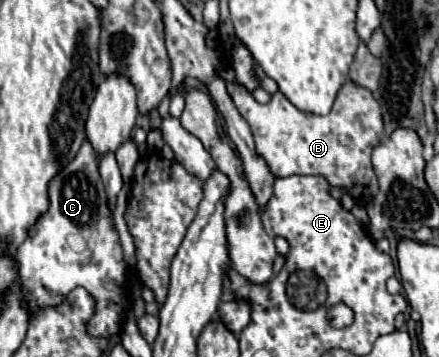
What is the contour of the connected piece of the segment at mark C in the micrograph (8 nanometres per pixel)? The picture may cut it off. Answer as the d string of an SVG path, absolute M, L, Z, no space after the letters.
M85 141L83 145L81 145L81 149L79 149L79 153L77 153L77 157L51 181L51 185L49 185L49 199L51 199L51 207L49 207L49 211L47 211L47 215L43 215L43 217L39 217L39 221L29 229L29 235L27 235L27 239L25 239L25 243L17 249L17 269L19 269L19 277L21 277L21 283L23 283L23 297L25 297L25 303L29 305L31 309L31 317L33 313L40 309L41 307L47 307L47 305L59 305L65 297L67 297L67 293L73 289L73 287L85 287L89 293L91 293L91 297L95 299L95 303L97 303L97 311L95 311L95 315L93 315L93 333L95 333L95 337L111 337L111 335L115 335L115 333L119 333L121 331L121 315L129 309L129 297L127 297L127 277L125 277L125 263L123 263L123 251L121 251L121 243L119 243L119 235L117 235L117 231L115 231L115 227L113 227L113 217L111 217L111 211L107 209L107 199L105 199L105 189L103 189L103 183L101 183L101 177L99 177L99 165L97 165L97 157L95 157L95 151L93 151L93 147Z

